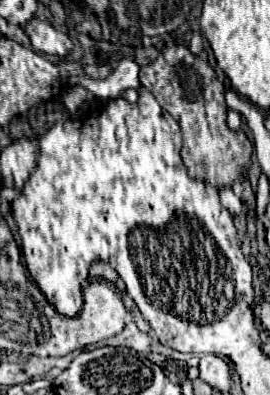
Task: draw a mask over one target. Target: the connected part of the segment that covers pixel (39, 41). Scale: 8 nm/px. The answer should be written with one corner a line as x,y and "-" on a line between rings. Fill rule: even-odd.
37,18
27,22
27,36
31,38
33,48
45,54
55,54
59,58
65,58
73,50
73,42
67,34
55,30
51,24
41,22

